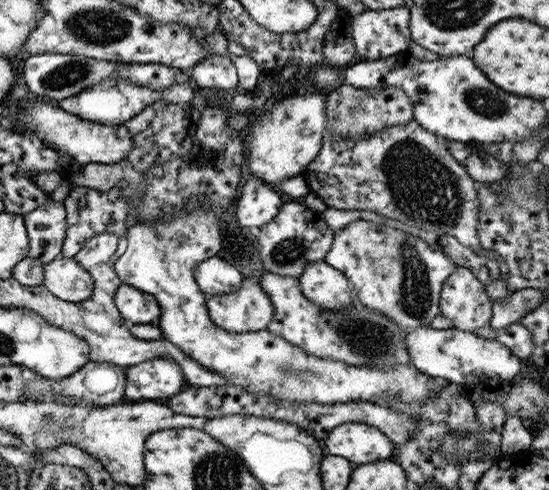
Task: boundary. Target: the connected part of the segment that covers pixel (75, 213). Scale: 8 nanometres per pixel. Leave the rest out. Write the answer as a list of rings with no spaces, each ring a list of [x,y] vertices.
[[[116,185],[106,192],[73,186],[63,200],[63,207],[65,207],[66,232],[65,241],[61,244],[61,254],[57,254],[58,258],[71,258],[93,236],[109,232],[119,239],[127,230],[124,226],[128,213],[127,201],[119,197]]]

